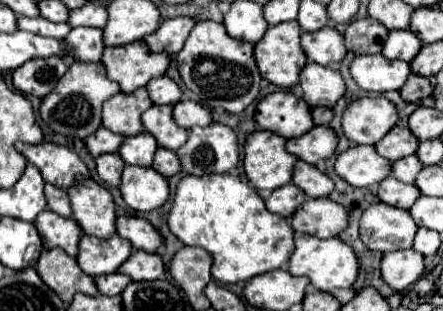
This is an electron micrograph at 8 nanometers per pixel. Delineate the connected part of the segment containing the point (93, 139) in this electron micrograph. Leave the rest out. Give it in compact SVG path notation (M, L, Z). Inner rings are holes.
M100 127L94 135L88 135L88 137L84 139L84 143L86 143L90 155L92 155L92 157L98 157L98 155L102 155L102 153L116 153L122 139L124 139L122 135L114 135L112 131Z

